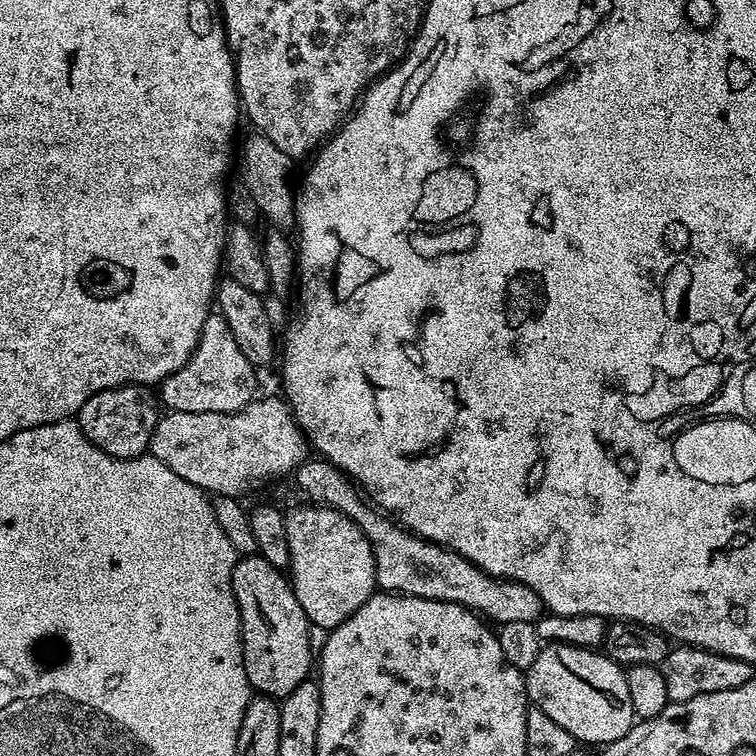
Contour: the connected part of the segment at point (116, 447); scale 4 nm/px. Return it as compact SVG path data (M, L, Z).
M124 384L121 388L107 388L94 394L80 408L78 419L82 434L106 454L114 458L132 460L149 451L158 419L158 396L151 387L143 384Z

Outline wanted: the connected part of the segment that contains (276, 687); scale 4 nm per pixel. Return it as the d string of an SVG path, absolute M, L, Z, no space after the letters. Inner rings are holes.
M258 554L240 556L234 566L232 575L232 589L234 598L238 602L238 614L240 615L240 637L242 638L242 650L244 651L244 665L246 666L246 678L250 686L261 696L283 698L294 690L302 681L309 679L314 668L314 644L312 648L312 636L310 625L302 606L298 606L298 598L294 594L289 577L281 569L270 566L266 558Z

